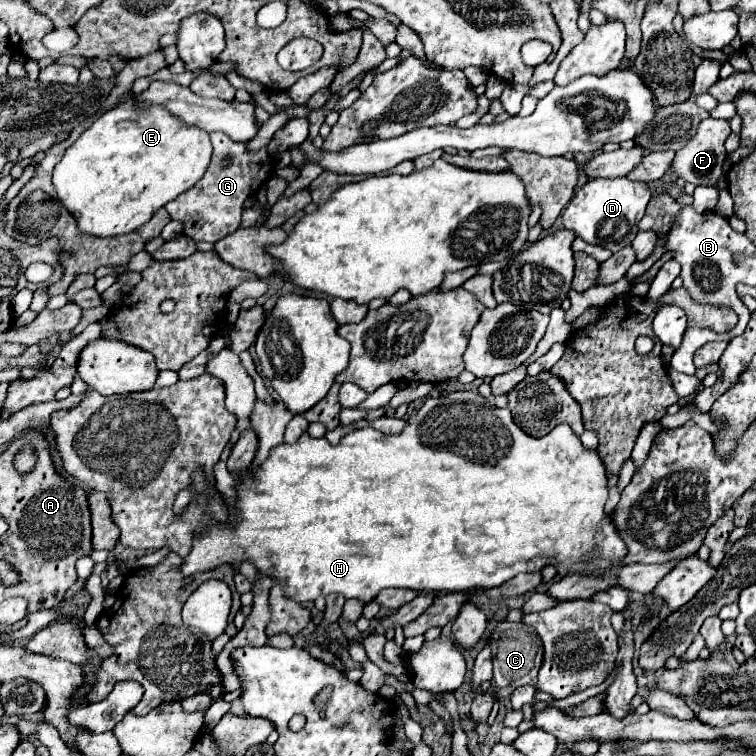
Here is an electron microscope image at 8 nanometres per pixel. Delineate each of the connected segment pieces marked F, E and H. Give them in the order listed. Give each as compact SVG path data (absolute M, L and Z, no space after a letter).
M715 118L703 120L699 124L693 140L689 140L687 146L683 146L681 150L675 152L675 160L671 162L671 168L667 172L671 176L683 178L685 182L695 184L695 186L717 186L719 178L723 176L723 162L727 158L723 142L729 134L731 134L731 128L729 128L727 120L715 120Z
M133 100L93 122L55 166L53 184L81 232L117 236L145 224L155 210L195 186L211 160L209 134L183 124L161 106L137 110Z
M451 392L439 398L427 398L425 404L407 418L407 426L401 434L383 434L373 430L371 426L359 428L343 436L339 444L329 444L325 438L311 438L303 434L295 444L279 444L275 446L267 460L255 472L249 468L239 472L237 484L237 500L229 510L225 522L213 522L211 526L195 532L191 552L183 558L181 572L183 576L191 576L197 572L211 572L223 564L239 566L241 562L251 562L261 574L271 576L273 580L283 584L283 592L287 598L305 604L315 602L317 596L341 594L345 598L357 598L363 604L375 600L375 596L383 588L409 588L409 590L431 590L431 592L461 592L461 590L487 590L497 588L499 584L507 582L509 578L517 576L519 572L537 570L533 564L539 556L545 558L545 564L555 564L559 576L569 574L603 574L607 570L619 570L621 560L627 554L625 542L619 538L611 516L603 512L607 502L607 476L603 472L601 458L595 450L583 448L581 440L567 428L567 424L557 426L551 434L543 438L533 438L525 434L517 424L511 420L511 412L505 408L493 406L489 400L481 398L477 392Z

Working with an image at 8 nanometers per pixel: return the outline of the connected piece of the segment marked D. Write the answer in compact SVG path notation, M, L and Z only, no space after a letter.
M629 178L589 180L581 190L573 194L571 202L563 210L563 226L589 244L597 244L611 252L619 252L621 248L629 246L637 236L637 224L641 222L649 200L651 190L647 182L633 182Z

